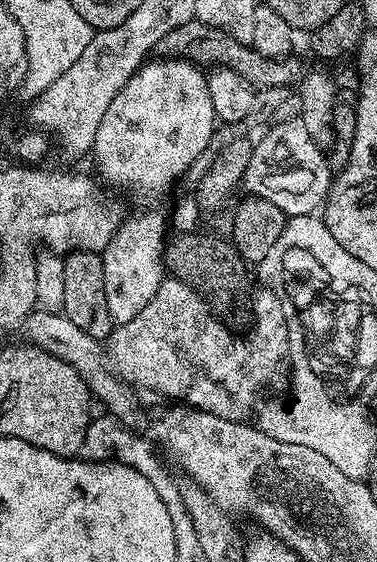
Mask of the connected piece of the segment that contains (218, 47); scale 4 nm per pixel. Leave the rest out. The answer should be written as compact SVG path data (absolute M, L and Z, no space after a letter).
M195 19L182 23L182 27L174 27L174 31L170 31L170 35L162 35L162 39L158 39L155 52L164 59L191 61L197 67L221 65L242 75L244 82L251 85L253 90L299 86L306 72L306 66L300 61L295 61L295 56L267 57L258 55L258 51L251 45L238 43L238 39L234 39L234 35Z

